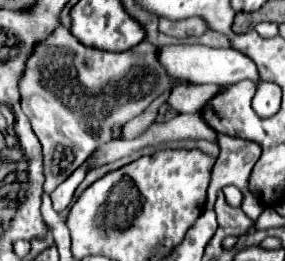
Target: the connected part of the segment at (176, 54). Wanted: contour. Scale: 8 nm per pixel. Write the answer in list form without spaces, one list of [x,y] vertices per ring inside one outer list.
[[[170,44],[170,46],[158,46],[158,60],[168,72],[172,80],[184,80],[194,84],[234,84],[240,80],[254,80],[258,82],[258,72],[254,62],[250,62],[248,56],[234,48],[212,48],[202,44]]]

